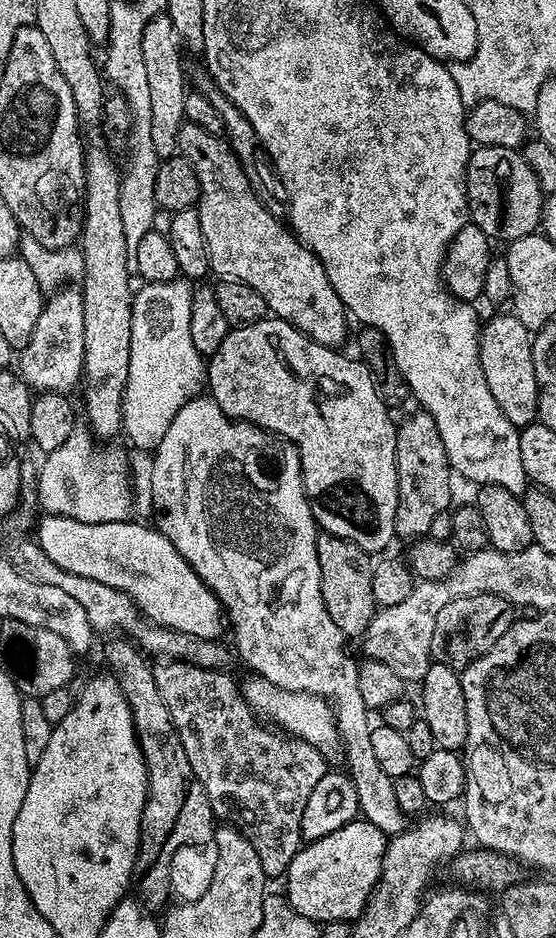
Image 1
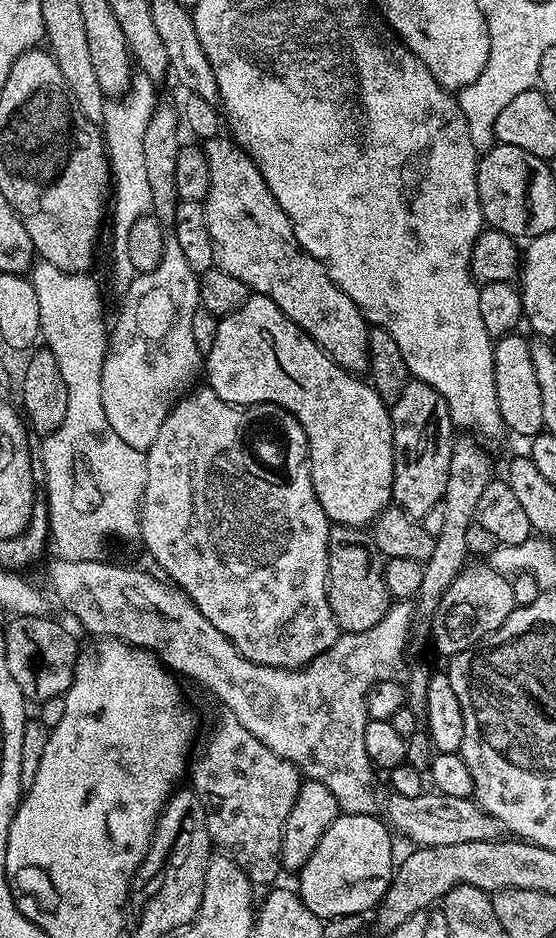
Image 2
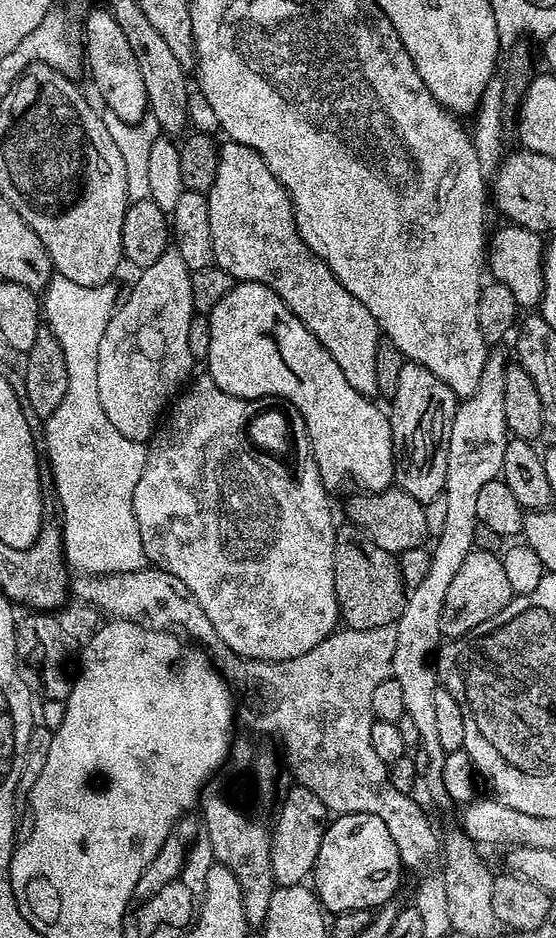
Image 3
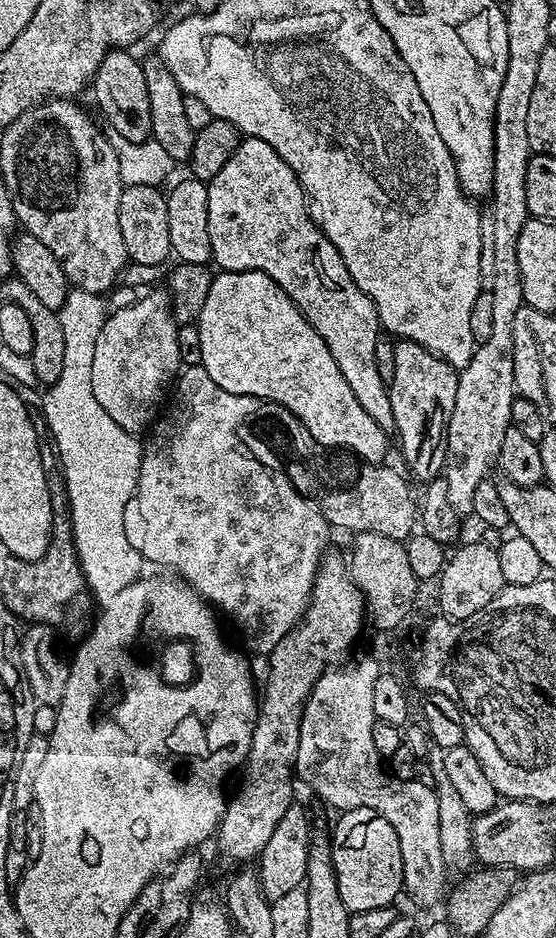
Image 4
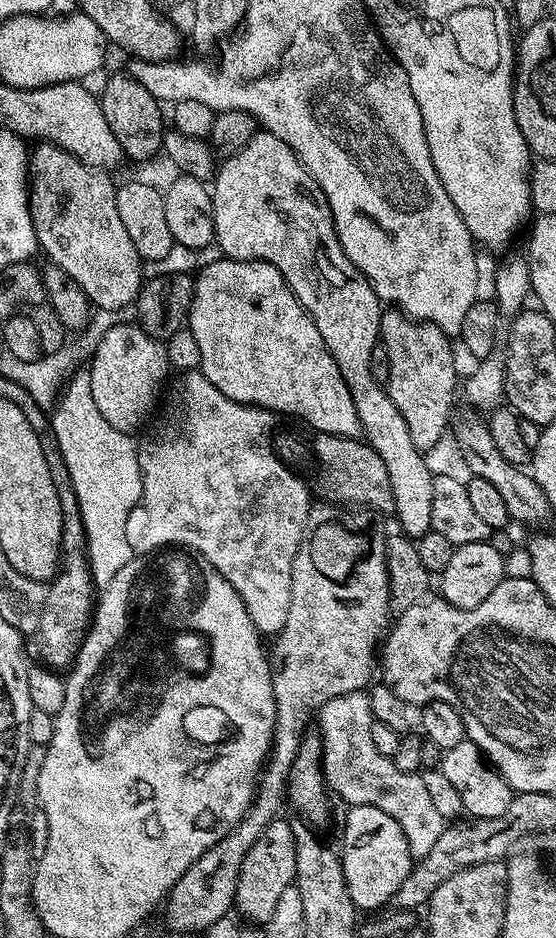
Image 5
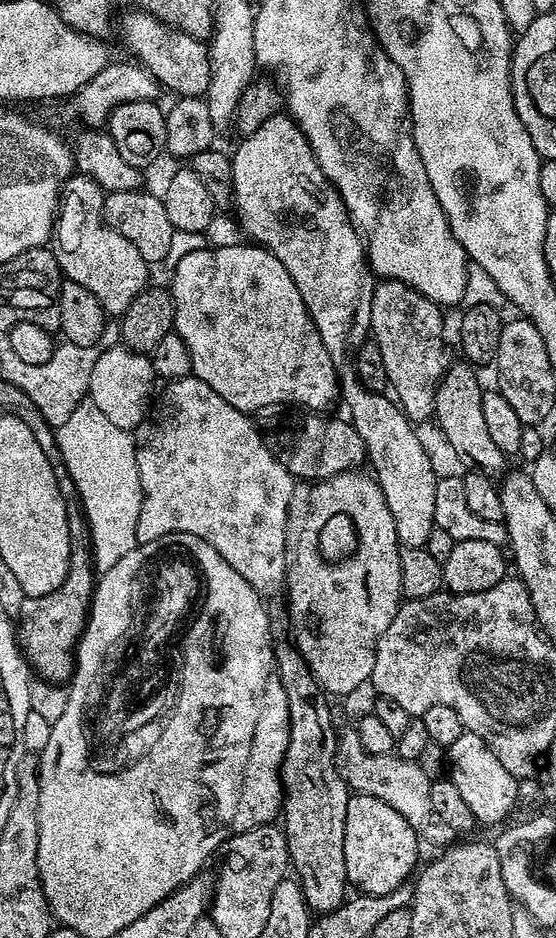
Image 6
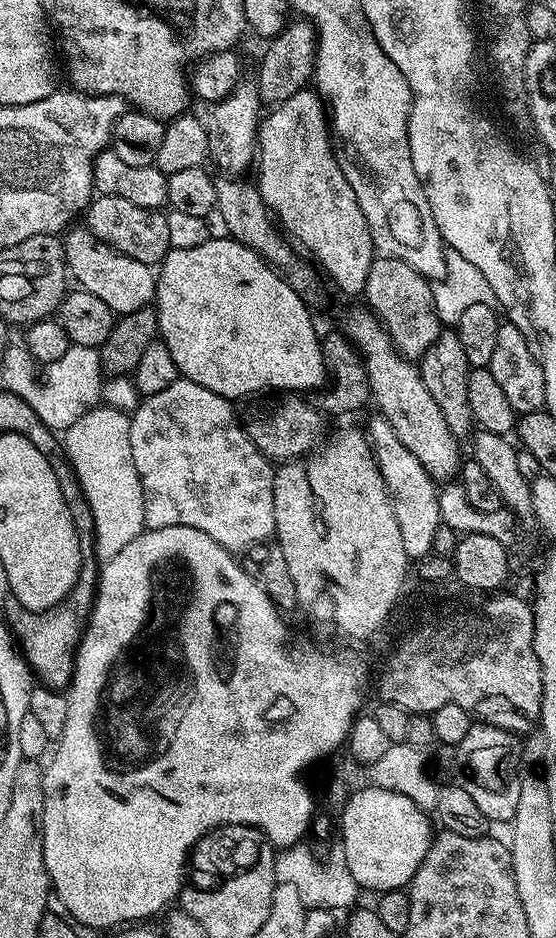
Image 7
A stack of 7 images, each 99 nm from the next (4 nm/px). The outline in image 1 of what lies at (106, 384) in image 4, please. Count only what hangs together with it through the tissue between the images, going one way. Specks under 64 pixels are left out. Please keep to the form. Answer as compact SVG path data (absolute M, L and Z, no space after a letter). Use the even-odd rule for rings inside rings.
M177 278L170 282L146 282L140 287L132 299L130 366L121 404L121 429L135 449L150 452L161 444L170 422L185 402L205 391L207 361L191 341L191 283Z

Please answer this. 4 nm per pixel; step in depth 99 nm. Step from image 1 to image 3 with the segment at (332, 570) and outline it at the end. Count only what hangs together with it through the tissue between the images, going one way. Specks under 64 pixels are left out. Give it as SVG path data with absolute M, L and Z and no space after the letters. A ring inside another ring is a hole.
M337 527L334 546L334 594L340 608L339 619L354 630L387 628L399 620L406 599L397 557L365 538L359 528L347 527Z

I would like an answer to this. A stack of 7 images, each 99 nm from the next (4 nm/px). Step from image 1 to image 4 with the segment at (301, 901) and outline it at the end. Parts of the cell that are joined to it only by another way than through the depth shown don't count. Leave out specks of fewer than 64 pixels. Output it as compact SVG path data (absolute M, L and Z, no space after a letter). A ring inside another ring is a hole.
M349 808L336 824L336 833L331 833L332 861L338 878L338 894L342 894L342 902L349 913L362 910L378 910L378 906L389 906L396 895L401 895L404 886L404 867L402 866L402 846L398 846L398 834L394 834L394 826L369 808Z

